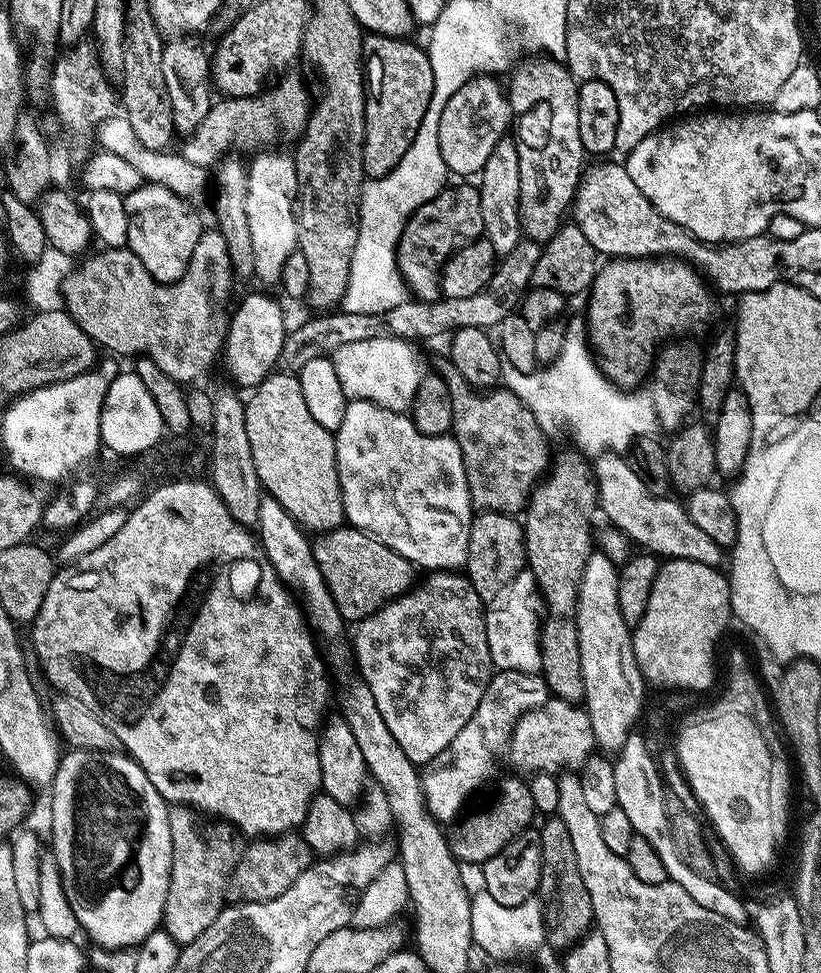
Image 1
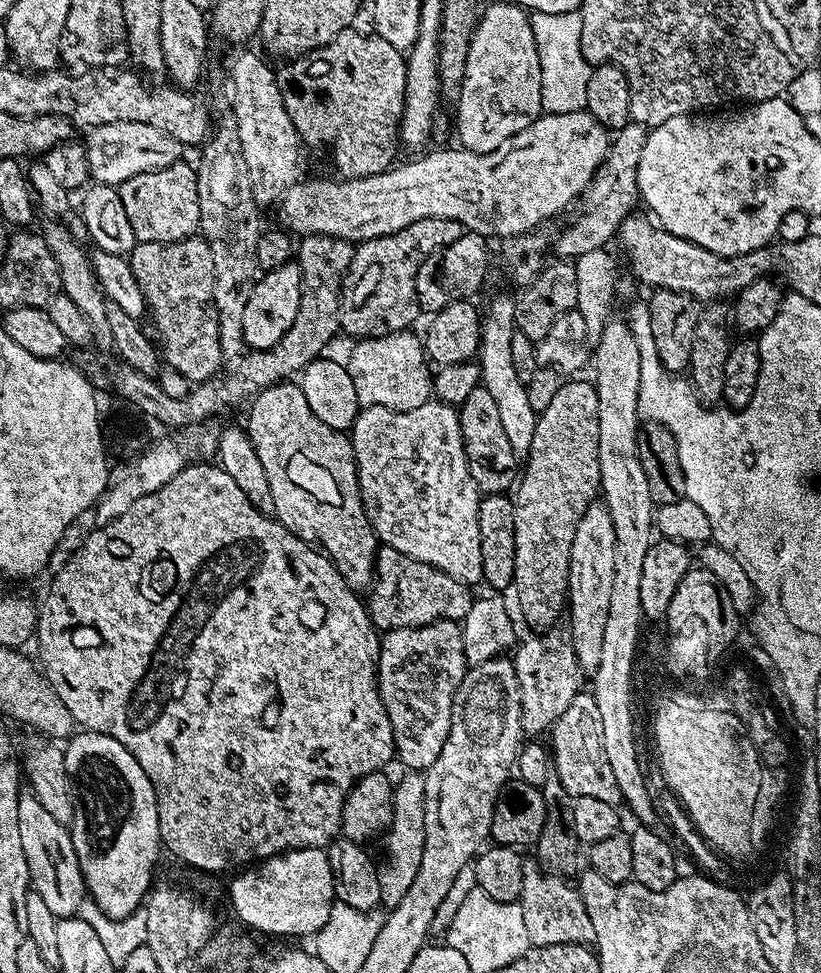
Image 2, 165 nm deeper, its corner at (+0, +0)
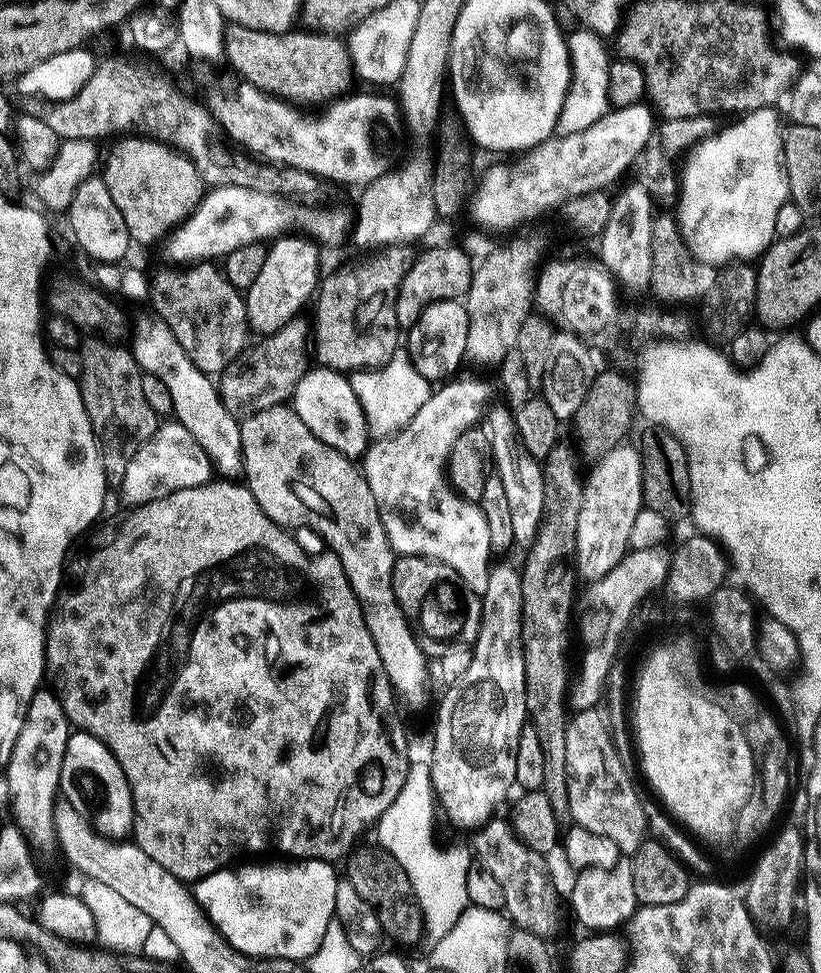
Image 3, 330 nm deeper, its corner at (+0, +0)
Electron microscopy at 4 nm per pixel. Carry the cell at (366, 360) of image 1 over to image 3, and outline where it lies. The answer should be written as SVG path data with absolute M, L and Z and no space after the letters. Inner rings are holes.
M400 346L380 368L351 373L352 389L368 418L371 435L376 438L392 438L403 431L430 395L430 381L422 378L408 357L407 347Z

